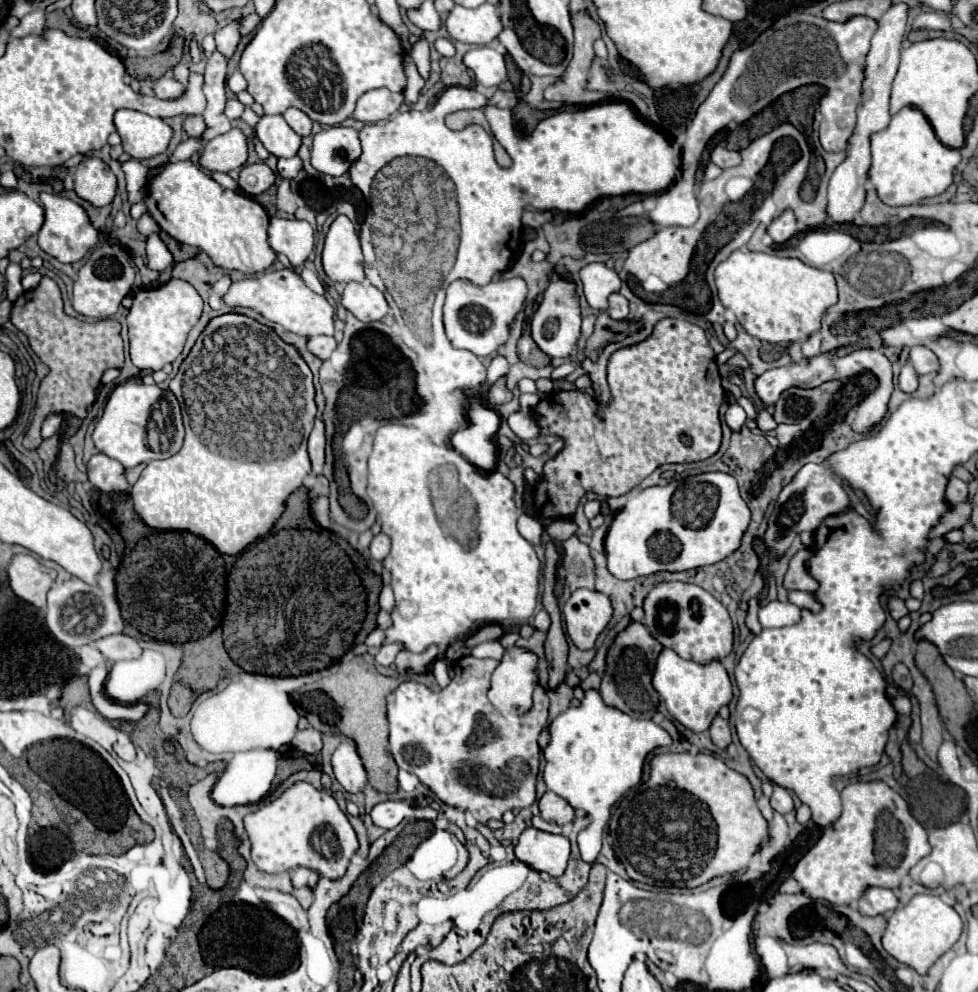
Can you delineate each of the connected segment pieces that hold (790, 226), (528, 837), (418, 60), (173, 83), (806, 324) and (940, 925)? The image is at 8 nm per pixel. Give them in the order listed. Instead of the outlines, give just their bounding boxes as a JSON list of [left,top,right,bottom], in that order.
[[768,210,796,244],[514,828,570,876],[410,40,430,80],[154,76,186,100],[716,250,838,344],[882,894,962,974]]

